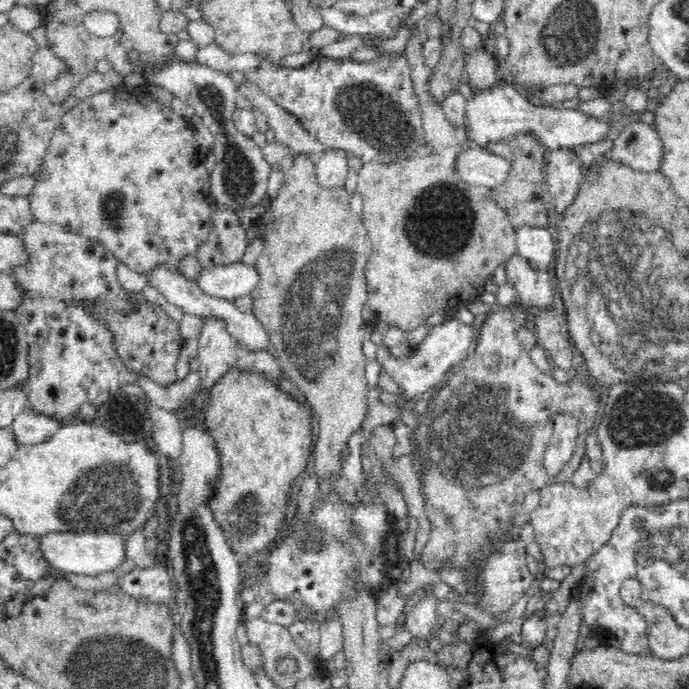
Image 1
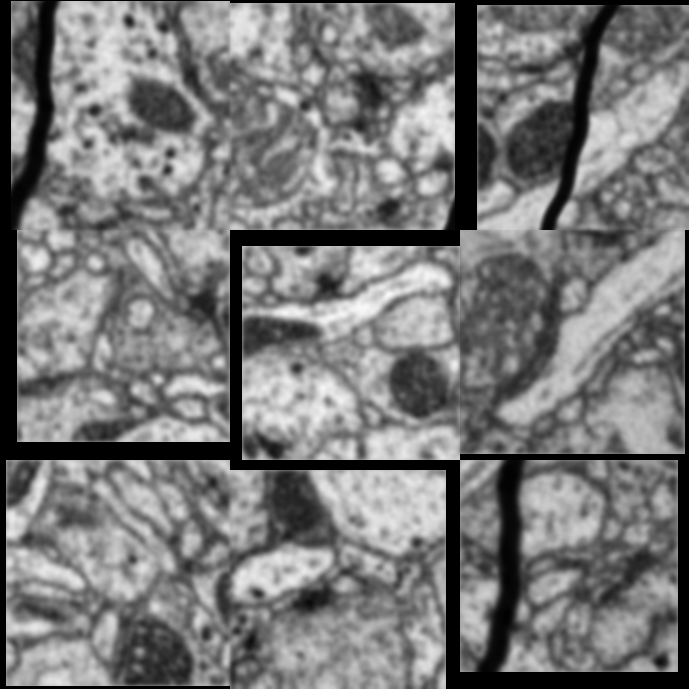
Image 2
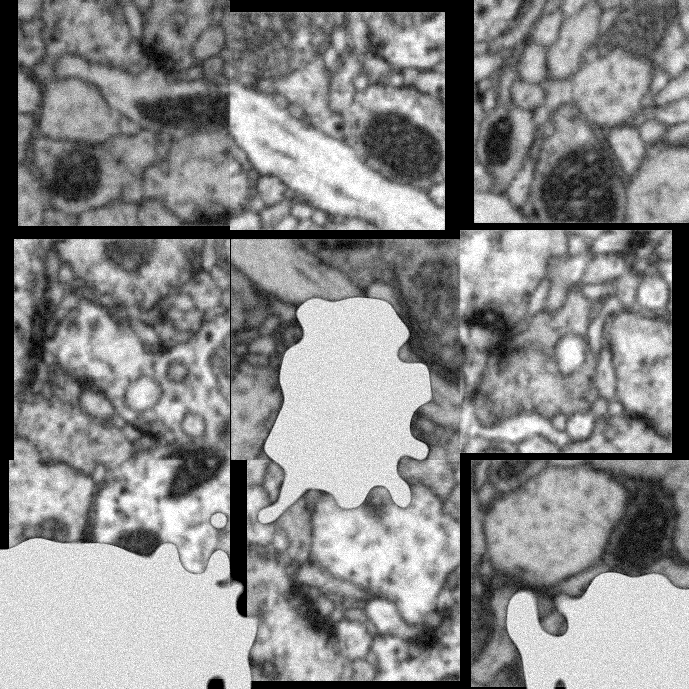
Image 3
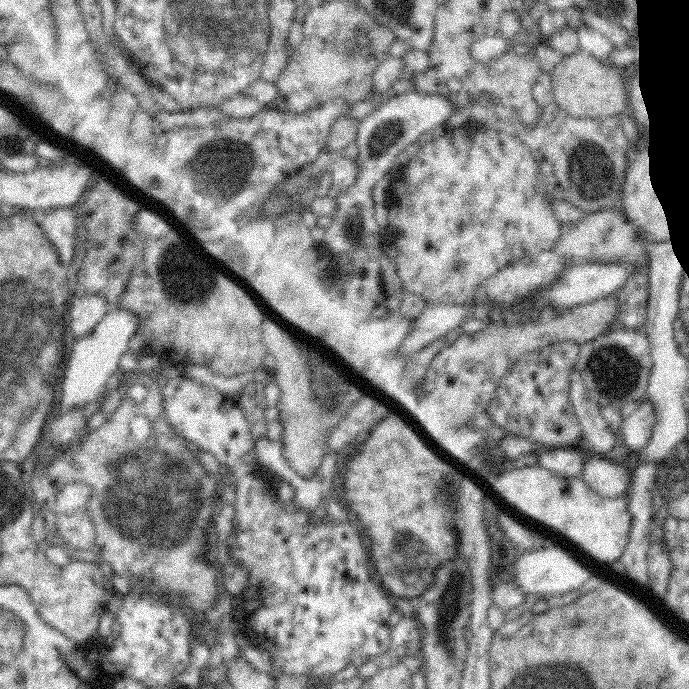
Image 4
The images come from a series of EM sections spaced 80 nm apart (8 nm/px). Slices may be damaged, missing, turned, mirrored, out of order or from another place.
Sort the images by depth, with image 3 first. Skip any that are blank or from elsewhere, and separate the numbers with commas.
3, 2, 4, 1

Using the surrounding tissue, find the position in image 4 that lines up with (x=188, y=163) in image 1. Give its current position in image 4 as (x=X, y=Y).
(x=403, y=205)

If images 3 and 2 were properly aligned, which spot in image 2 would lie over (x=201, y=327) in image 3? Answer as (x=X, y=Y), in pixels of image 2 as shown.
(x=324, y=107)

